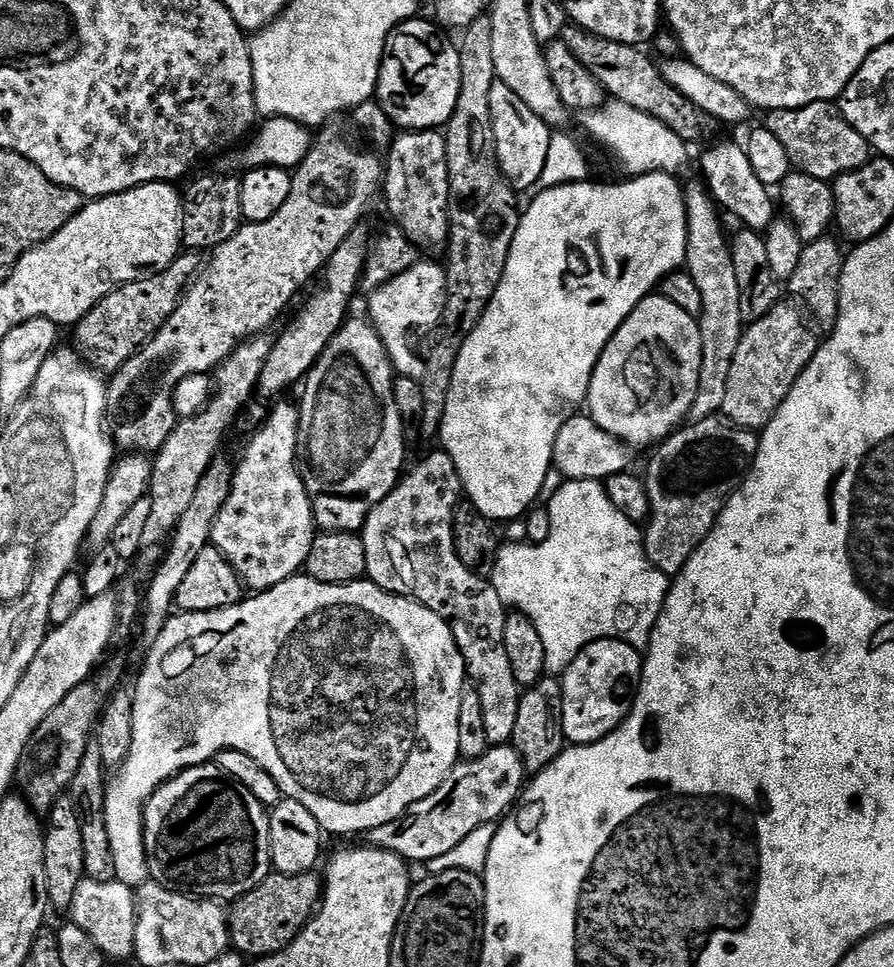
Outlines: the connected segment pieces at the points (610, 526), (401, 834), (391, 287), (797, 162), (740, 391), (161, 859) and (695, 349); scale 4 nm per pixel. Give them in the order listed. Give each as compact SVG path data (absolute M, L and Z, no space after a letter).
M564 480L559 490L547 501L546 510L550 514L550 538L541 544L505 543L500 549L494 562L494 570L490 577L490 583L494 590L498 590L498 598L502 598L505 608L522 613L538 629L538 634L542 638L542 647L546 650L545 673L552 678L563 677L563 674L578 658L578 654L586 646L590 646L599 640L621 640L637 650L647 649L648 643L652 641L652 631L656 629L656 623L660 621L660 615L664 609L664 603L668 597L670 587L670 577L662 570L655 568L648 560L648 555L644 549L644 538L641 525L630 522L614 502L610 502L607 487L598 480Z
M489 747L482 758L457 763L434 794L422 798L422 802L414 802L399 820L370 829L366 834L367 843L398 854L405 862L442 858L442 854L450 854L478 826L496 824L519 801L525 787L524 763L515 748Z
M417 262L414 266L410 266L410 270L406 270L402 274L398 274L398 278L390 278L390 282L386 282L377 292L371 293L367 297L368 299L368 313L366 313L367 319L376 327L376 333L378 338L382 338L382 346L386 346L386 354L390 358L393 369L400 376L405 376L411 380L421 380L426 372L426 366L424 365L424 357L422 355L421 349L418 347L418 340L416 344L416 335L421 332L421 334L427 333L435 324L437 324L442 318L444 313L444 307L446 306L446 294L448 293L448 273L446 271L445 265L440 264L424 264L424 262Z
M819 100L810 106L778 110L767 113L766 127L790 158L793 169L810 174L810 178L835 181L836 177L866 166L870 159L870 149L866 138L846 122L839 107L831 100Z
M776 304L774 310L766 314L766 318L747 325L742 342L738 342L734 363L730 365L730 378L726 381L723 411L723 415L737 428L765 428L782 402L786 402L786 394L790 394L802 370L806 370L814 358L818 347L817 329L810 323L805 309L792 304Z
M209 762L200 764L196 768L188 768L185 772L180 772L173 780L167 780L164 785L153 794L144 807L144 856L148 859L148 875L155 883L161 884L164 888L169 888L171 892L183 892L185 896L195 896L197 898L207 898L217 902L235 902L240 897L245 896L258 882L262 882L273 871L272 855L270 854L270 826L268 825L269 813L263 804L250 794L236 780L231 780L221 768L215 763Z
M659 294L647 296L628 315L626 322L622 322L614 338L610 338L610 342L604 347L604 353L600 355L588 387L587 415L592 417L595 424L602 426L602 430L633 449L644 448L647 444L659 445L677 431L691 413L694 398L698 394L701 370L702 334L699 319L686 314L686 310L670 302L670 298Z

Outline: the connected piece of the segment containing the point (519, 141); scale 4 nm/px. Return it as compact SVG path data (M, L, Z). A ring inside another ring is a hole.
M497 83L490 90L490 118L494 122L494 142L498 146L498 162L504 176L512 183L517 193L535 189L538 178L542 178L542 170L546 167L546 154L550 154L550 142L553 129L510 86Z

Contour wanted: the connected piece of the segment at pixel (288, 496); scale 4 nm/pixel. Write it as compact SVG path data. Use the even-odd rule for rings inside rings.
M280 404L268 416L268 421L253 434L248 440L248 445L244 448L244 453L240 456L240 465L235 465L232 473L232 487L228 489L228 497L222 506L214 523L212 523L212 535L210 539L211 547L216 548L224 556L226 562L231 566L236 575L240 577L243 587L253 593L265 592L268 588L278 586L278 582L286 582L290 577L297 575L303 569L306 558L310 554L310 546L316 541L318 529L314 515L314 501L308 495L304 483L300 478L300 469L296 463L296 439L298 438L298 426L300 425L300 413L297 405Z

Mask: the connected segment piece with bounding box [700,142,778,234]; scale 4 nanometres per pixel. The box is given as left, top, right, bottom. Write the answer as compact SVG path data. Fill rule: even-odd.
M712 142L700 156L702 177L711 197L725 213L729 212L736 220L741 220L745 229L761 234L767 233L773 220L777 219L778 208L769 185L758 182L758 174L754 174L754 166L750 166L750 158L743 147L736 144L716 144ZM772 200L773 204L772 205ZM776 208L777 212L776 212Z

